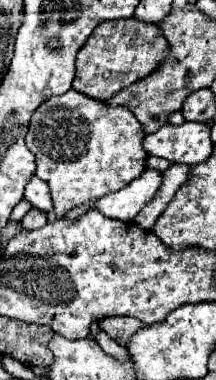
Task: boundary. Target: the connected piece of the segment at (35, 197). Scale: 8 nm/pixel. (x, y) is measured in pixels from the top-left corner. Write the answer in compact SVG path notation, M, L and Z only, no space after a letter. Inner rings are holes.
M32 177L28 181L28 185L24 187L24 199L30 201L34 207L46 211L46 213L52 211L52 199L48 195L48 185L38 177Z

